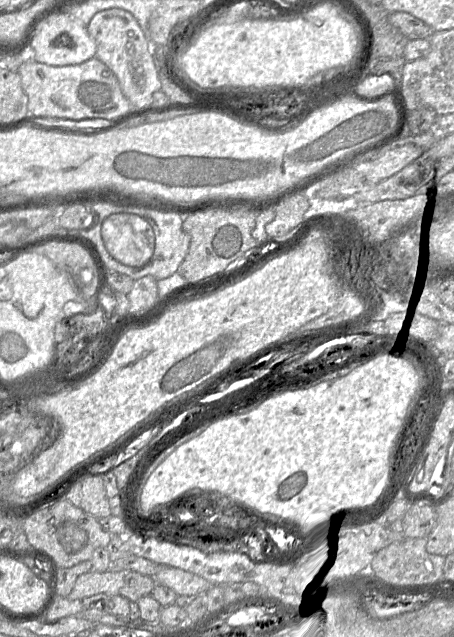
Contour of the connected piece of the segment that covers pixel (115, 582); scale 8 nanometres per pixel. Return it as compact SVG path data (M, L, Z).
M91 570L77 578L73 590L67 598L70 600L82 600L100 593L118 595L119 590L124 585L124 575L125 572L116 570L105 572Z

